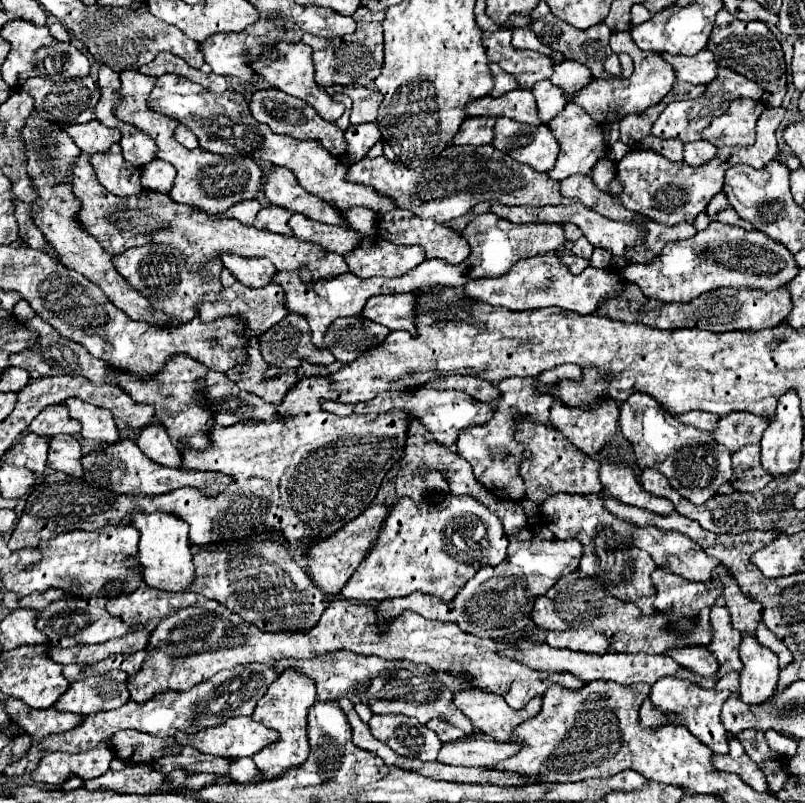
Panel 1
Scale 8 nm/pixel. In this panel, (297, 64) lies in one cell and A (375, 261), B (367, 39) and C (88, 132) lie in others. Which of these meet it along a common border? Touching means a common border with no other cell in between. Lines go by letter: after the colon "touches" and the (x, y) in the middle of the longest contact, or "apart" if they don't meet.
A: apart
B: touches (313, 65)
C: apart

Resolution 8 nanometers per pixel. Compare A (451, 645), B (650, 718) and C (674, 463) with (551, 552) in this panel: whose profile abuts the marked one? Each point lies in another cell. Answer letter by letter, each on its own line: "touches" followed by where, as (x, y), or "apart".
A: touches (446, 621)
B: apart
C: apart

